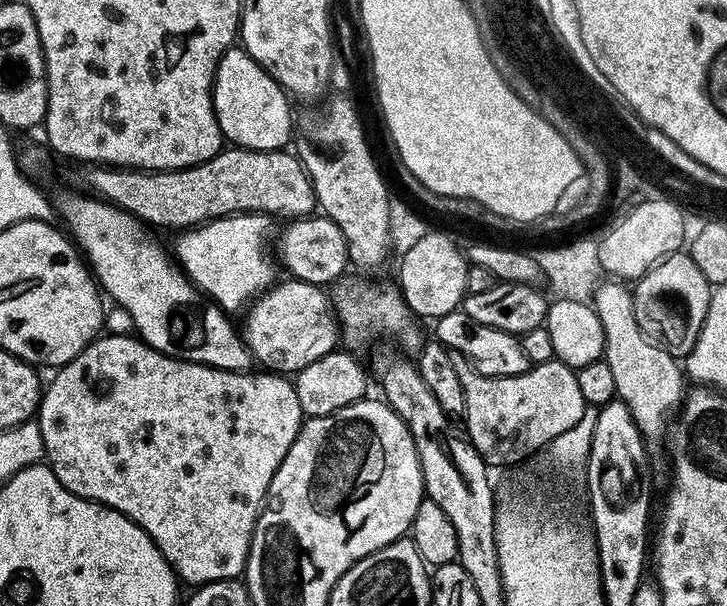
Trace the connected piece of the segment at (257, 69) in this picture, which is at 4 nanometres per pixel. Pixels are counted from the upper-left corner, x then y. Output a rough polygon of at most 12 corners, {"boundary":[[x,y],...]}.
{"boundary":[[243,47],[216,71],[220,129],[233,147],[290,146],[291,97]]}

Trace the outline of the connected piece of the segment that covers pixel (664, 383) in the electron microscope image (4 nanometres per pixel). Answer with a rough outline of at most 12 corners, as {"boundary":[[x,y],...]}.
{"boundary":[[601,283],[603,359],[645,436],[686,399],[681,361],[646,338],[634,295]]}

